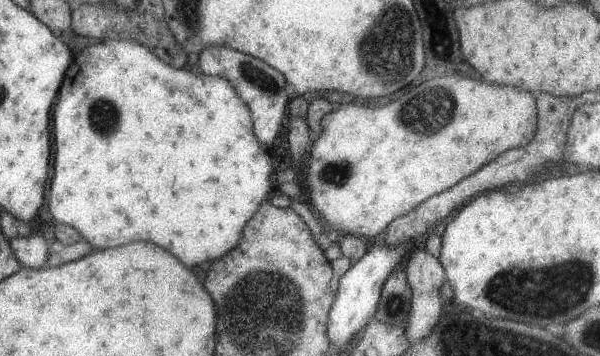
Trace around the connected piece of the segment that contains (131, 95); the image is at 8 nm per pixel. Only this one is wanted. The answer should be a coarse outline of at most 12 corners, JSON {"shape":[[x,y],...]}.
{"shape":[[111,39],[52,111],[92,249],[222,257],[276,185],[222,76]]}

